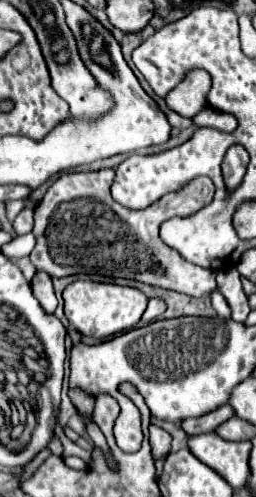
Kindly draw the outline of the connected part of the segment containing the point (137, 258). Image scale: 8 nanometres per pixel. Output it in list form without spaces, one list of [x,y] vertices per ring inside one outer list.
[[[112,168],[94,172],[66,172],[44,194],[34,210],[34,236],[36,246],[30,254],[36,270],[46,272],[50,278],[70,274],[100,274],[110,278],[130,278],[150,286],[182,292],[188,296],[206,296],[206,268],[188,260],[164,244],[160,238],[160,224],[170,216],[190,216],[210,204],[214,184],[210,178],[194,178],[178,192],[162,196],[150,208],[128,210],[114,202],[110,184],[114,178]]]

